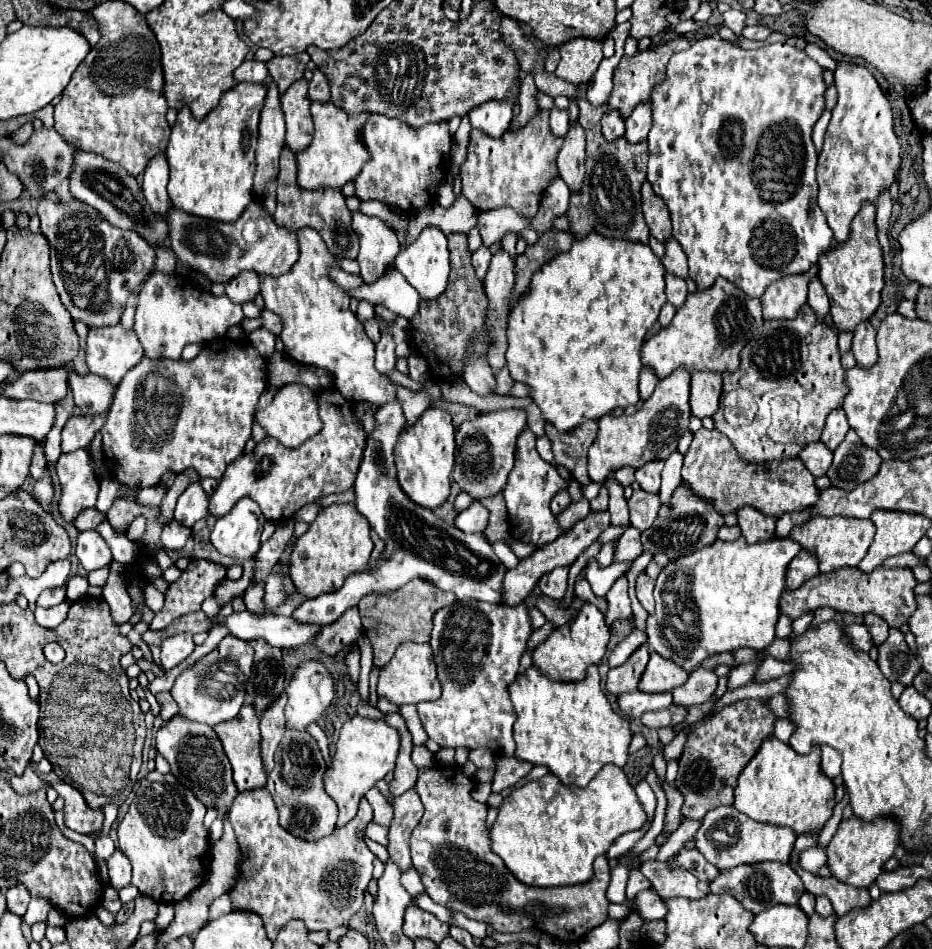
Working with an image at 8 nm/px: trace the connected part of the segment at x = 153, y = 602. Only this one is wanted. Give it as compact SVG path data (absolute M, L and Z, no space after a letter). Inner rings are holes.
M146 585L144 597L146 597L146 605L148 605L154 613L158 613L158 611L162 609L162 605L164 605L164 593L160 593L154 585Z

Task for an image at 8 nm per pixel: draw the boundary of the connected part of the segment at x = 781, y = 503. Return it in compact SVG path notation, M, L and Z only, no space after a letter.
M704 427L694 433L692 445L684 457L682 479L692 487L692 491L696 491L696 495L710 499L722 515L738 511L744 505L752 505L764 515L780 517L786 511L812 507L812 503L816 503L816 495L820 495L820 489L814 483L816 477L804 469L800 457L756 465L738 457L738 451L724 433Z

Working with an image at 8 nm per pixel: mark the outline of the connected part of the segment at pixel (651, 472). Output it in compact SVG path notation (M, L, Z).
M654 461L654 463L644 463L640 471L636 471L636 481L640 487L648 493L658 493L660 489L660 471L664 467L664 461Z

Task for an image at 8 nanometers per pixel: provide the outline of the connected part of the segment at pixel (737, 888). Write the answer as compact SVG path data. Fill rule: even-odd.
M764 861L764 863L748 863L748 865L738 865L730 871L722 871L712 883L710 883L712 893L728 893L752 913L766 911L778 903L784 905L796 905L800 895L804 893L804 885L800 877L792 871L790 865L786 863L776 863L776 861Z

